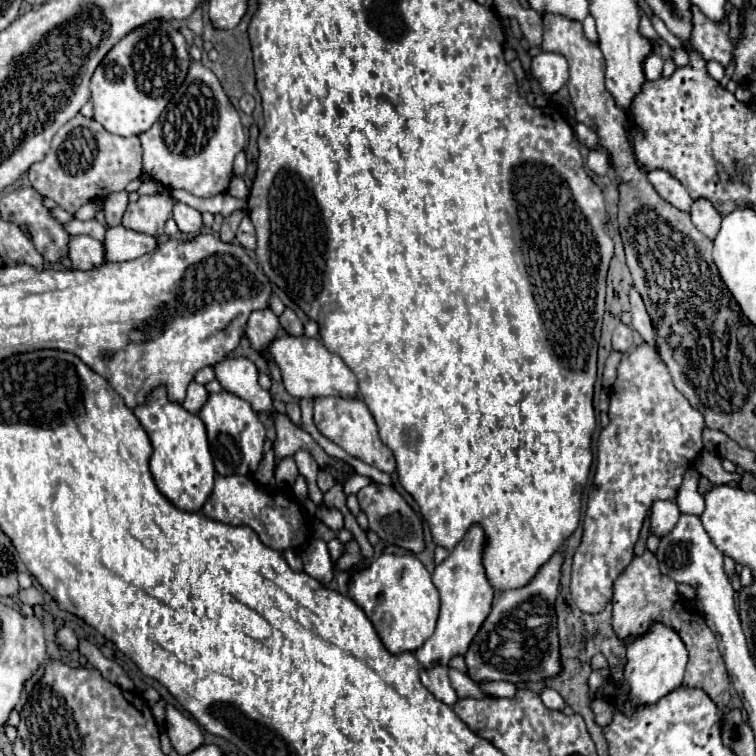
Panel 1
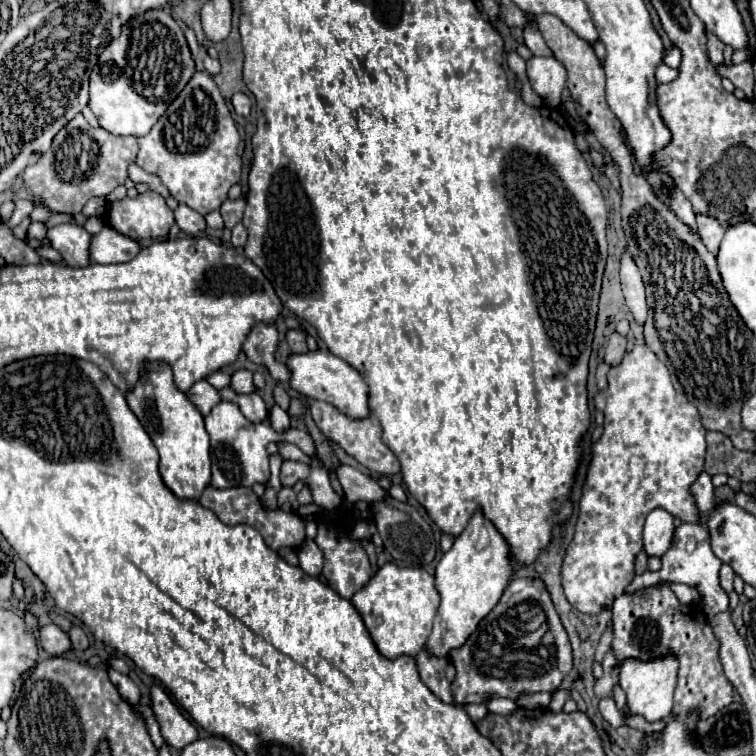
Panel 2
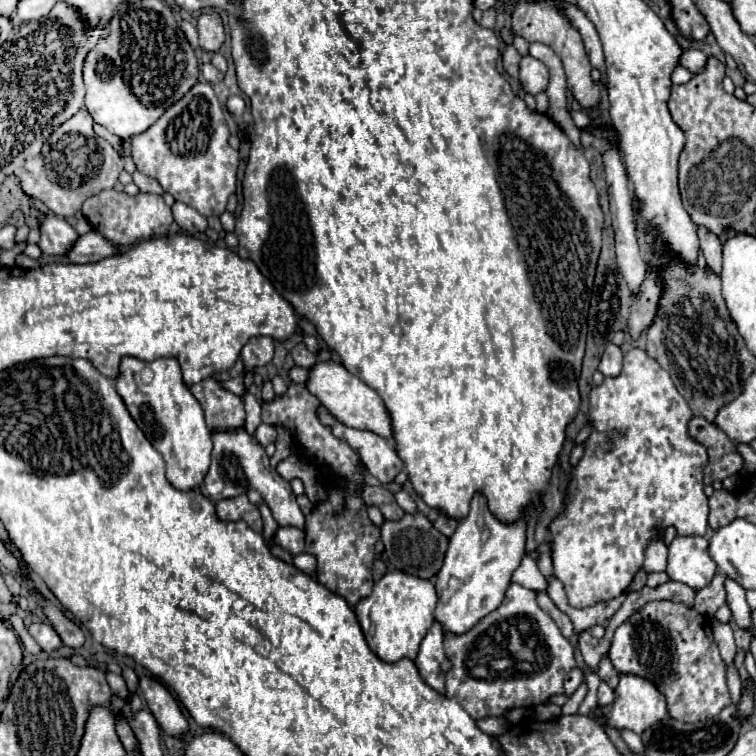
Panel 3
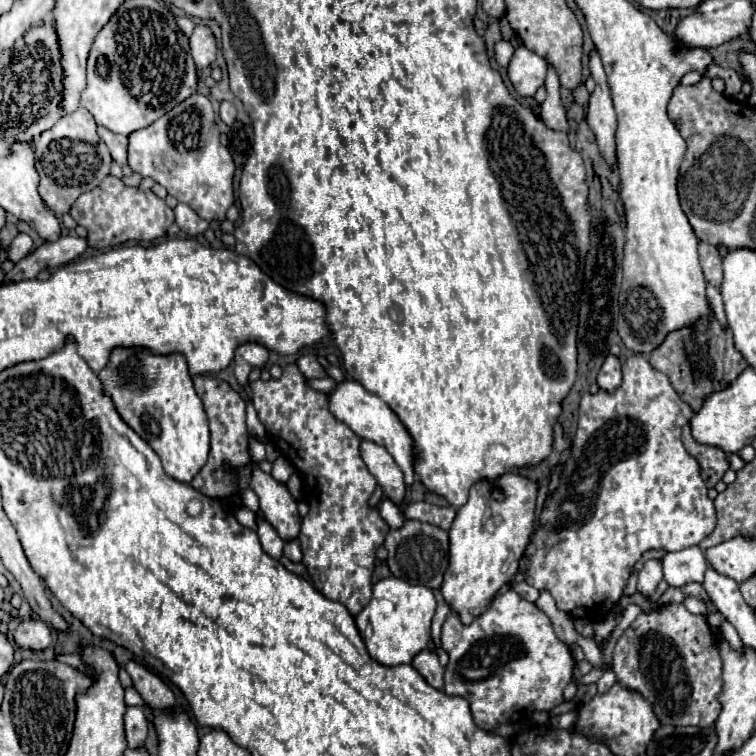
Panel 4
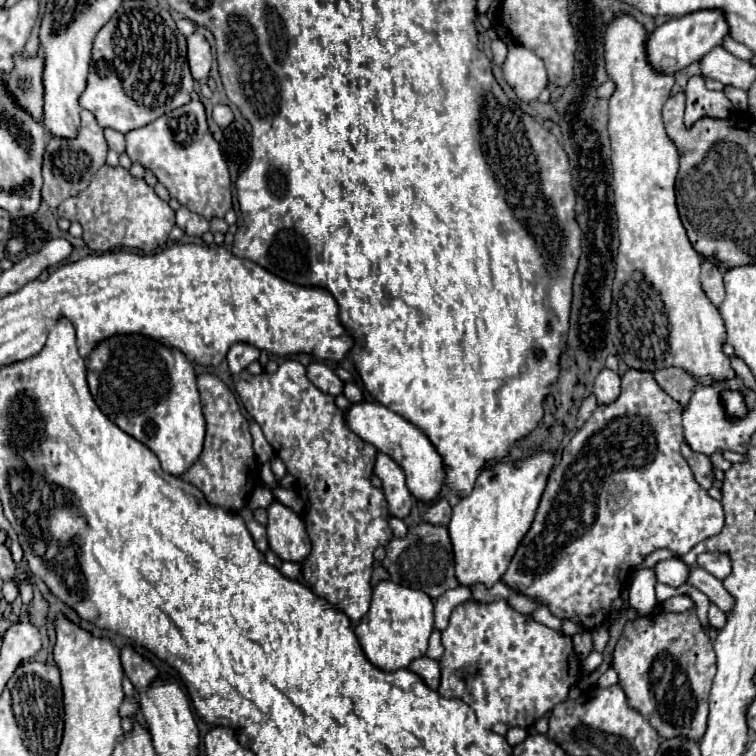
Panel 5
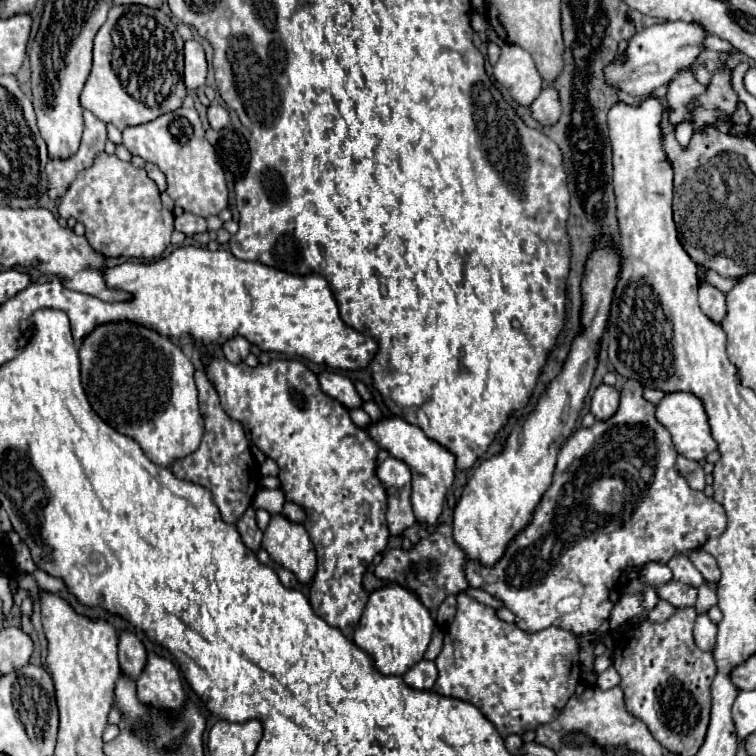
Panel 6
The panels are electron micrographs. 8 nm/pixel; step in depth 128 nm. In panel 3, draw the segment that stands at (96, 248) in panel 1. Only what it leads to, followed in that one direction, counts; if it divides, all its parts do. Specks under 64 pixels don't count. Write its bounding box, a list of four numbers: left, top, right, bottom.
[28,196,78,256]

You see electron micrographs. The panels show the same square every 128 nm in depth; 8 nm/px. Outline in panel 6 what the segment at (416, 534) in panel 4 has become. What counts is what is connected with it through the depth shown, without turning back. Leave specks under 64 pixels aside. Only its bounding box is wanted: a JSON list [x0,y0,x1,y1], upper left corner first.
[374,524,468,610]

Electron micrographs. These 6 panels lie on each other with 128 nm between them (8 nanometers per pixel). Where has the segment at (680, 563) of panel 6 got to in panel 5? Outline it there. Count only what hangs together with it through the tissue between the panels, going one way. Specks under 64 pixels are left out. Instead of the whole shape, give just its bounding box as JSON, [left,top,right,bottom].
[686,566,734,612]

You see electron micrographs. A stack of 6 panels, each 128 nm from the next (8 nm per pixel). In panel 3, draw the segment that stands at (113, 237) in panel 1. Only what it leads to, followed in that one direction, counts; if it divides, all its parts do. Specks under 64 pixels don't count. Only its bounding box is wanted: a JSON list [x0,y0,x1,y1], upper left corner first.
[66,230,118,264]

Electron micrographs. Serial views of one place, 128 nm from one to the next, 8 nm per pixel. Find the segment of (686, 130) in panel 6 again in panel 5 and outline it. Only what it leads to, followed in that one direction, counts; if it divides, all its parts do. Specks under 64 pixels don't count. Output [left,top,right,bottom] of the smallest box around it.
[684,76,734,128]

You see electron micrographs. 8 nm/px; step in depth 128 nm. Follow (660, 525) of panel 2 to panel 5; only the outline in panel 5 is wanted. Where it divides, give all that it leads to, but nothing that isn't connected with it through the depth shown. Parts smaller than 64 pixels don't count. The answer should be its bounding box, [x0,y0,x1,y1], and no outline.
[630,568,656,616]

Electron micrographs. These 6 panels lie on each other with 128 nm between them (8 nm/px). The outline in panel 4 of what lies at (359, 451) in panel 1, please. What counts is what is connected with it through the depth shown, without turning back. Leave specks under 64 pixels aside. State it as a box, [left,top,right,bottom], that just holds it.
[360,440,406,506]

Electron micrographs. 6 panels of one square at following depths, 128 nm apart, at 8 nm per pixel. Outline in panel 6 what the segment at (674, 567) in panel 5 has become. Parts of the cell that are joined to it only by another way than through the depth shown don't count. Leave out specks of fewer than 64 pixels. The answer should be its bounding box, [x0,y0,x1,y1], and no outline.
[640,562,672,586]

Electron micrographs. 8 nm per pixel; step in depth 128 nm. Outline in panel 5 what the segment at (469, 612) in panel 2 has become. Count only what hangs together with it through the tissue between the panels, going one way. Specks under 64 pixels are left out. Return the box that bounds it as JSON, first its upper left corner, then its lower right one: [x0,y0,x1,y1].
[448,450,556,588]

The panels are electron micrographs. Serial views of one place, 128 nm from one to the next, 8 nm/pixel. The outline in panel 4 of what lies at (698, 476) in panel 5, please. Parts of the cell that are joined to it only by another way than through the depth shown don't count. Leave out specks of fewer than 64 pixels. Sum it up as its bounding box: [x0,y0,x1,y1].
[682,424,728,488]

